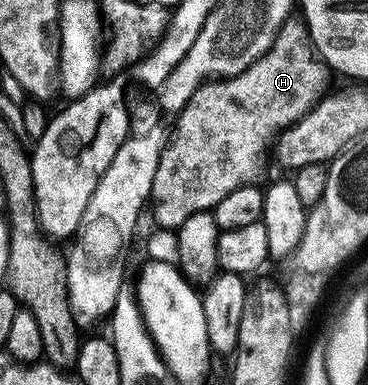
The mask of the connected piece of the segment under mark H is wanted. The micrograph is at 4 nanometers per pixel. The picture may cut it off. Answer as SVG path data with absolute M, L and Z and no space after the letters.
M290 16L279 28L279 32L275 36L271 48L262 58L255 60L238 74L225 76L220 80L206 80L200 83L197 90L189 97L189 103L176 115L177 127L174 128L173 134L171 130L171 133L168 135L161 152L159 168L155 168L155 180L153 181L153 193L151 195L154 223L156 223L158 227L180 228L184 221L187 220L188 217L191 217L193 213L197 211L212 211L213 207L219 204L219 200L223 200L223 196L227 196L235 188L260 183L260 178L265 174L265 162L261 157L263 157L268 150L270 153L275 139L282 131L292 128L301 118L306 118L306 116L312 112L313 107L316 106L322 98L326 97L327 91L330 89L330 87L328 88L329 77L331 77L329 65L325 62L325 59L318 54L317 47L313 45L313 40L309 35L309 27L305 25L300 17Z

